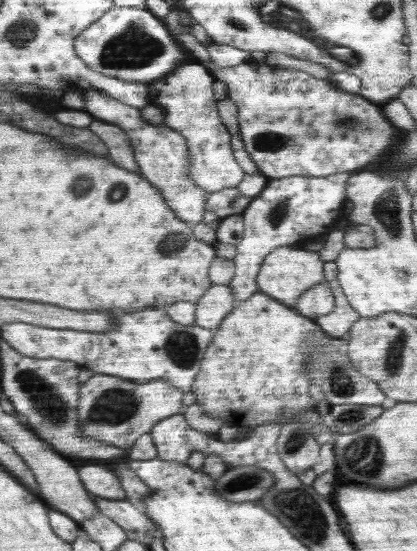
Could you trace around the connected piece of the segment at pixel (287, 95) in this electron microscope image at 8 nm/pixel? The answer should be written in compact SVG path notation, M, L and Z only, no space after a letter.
M186 30L177 34L178 41L191 56L204 65L211 75L224 82L228 97L238 107L239 134L246 152L256 163L259 172L271 179L307 176L327 177L331 174L358 172L370 162L379 162L385 158L399 138L400 130L395 127L381 111L378 104L359 94L352 94L334 88L330 79L319 79L307 72L284 67L273 67L266 63L254 66L240 63L217 69L210 62L206 45L200 43Z

